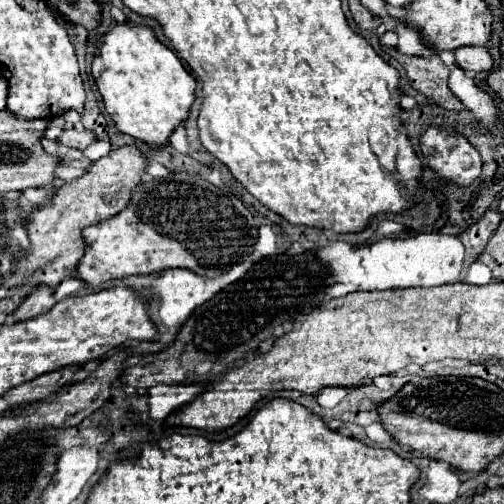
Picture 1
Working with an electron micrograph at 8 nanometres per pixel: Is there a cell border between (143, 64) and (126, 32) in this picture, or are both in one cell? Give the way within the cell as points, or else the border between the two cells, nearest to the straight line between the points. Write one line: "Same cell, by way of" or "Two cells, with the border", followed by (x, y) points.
Same cell, by way of (145, 59)

